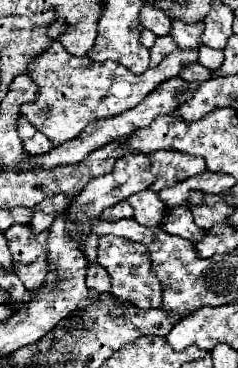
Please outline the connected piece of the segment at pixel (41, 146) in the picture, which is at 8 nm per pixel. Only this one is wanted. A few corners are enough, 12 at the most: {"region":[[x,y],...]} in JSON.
{"region":[[37,131],[31,139],[23,141],[25,151],[31,155],[51,151],[43,133]]}

